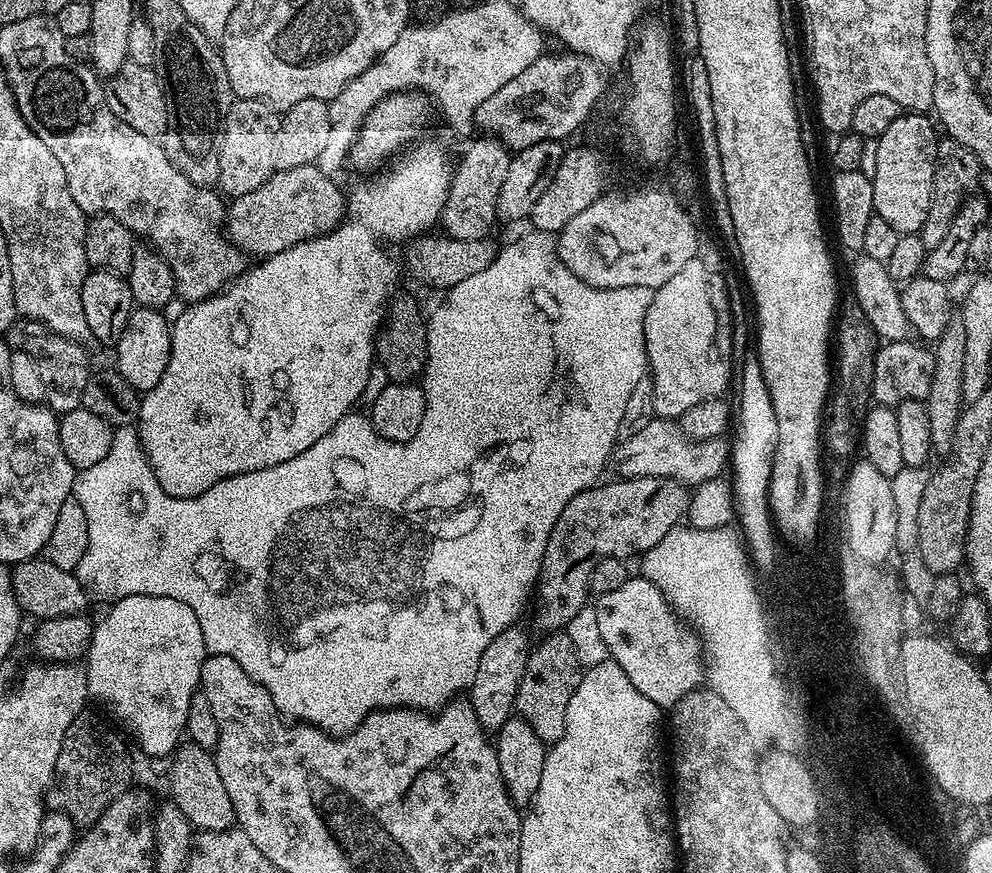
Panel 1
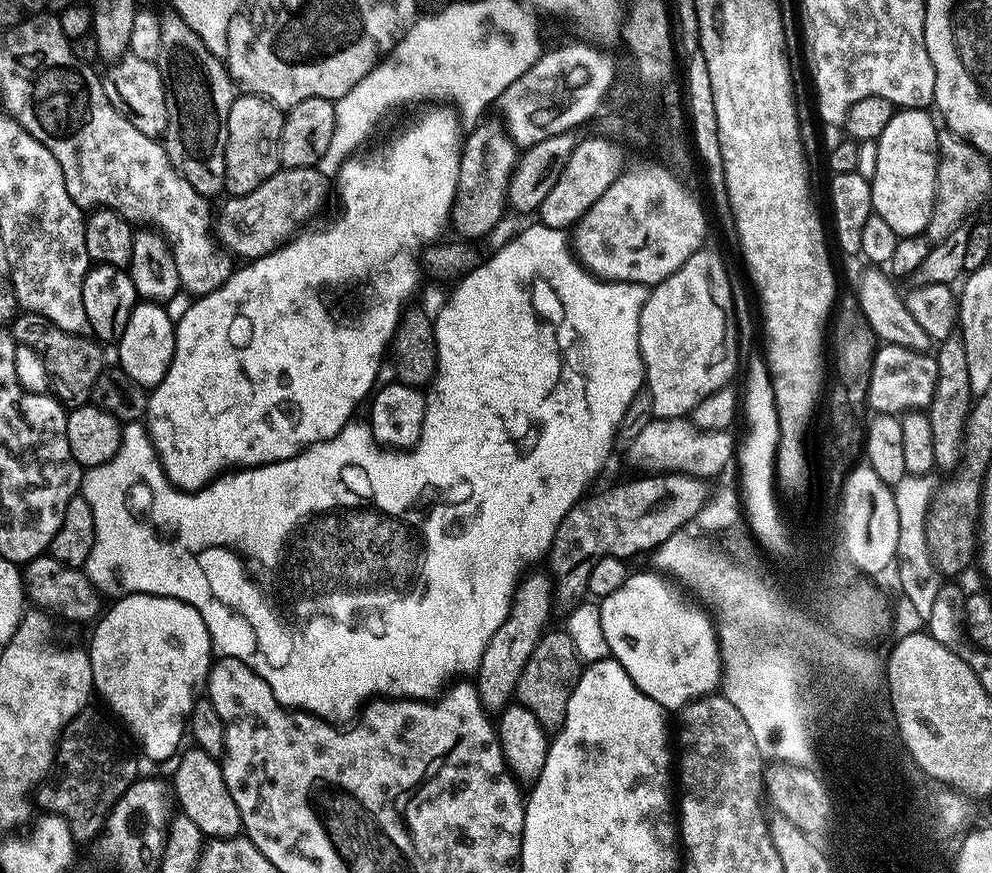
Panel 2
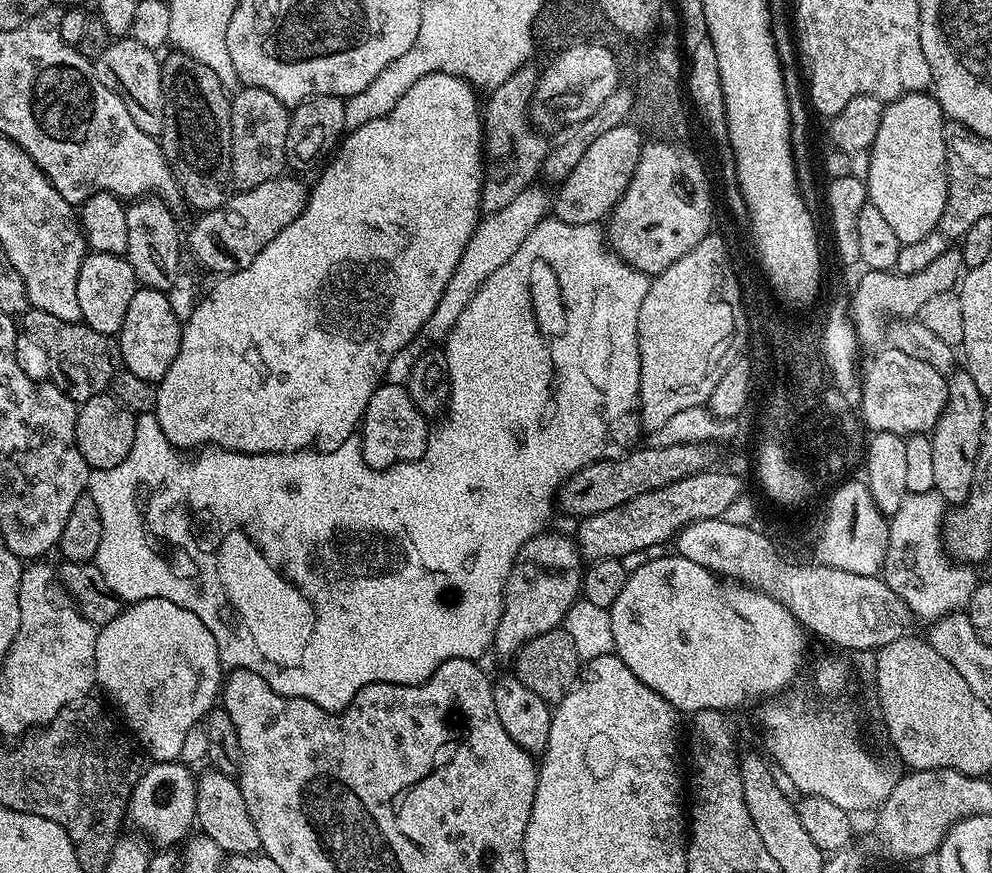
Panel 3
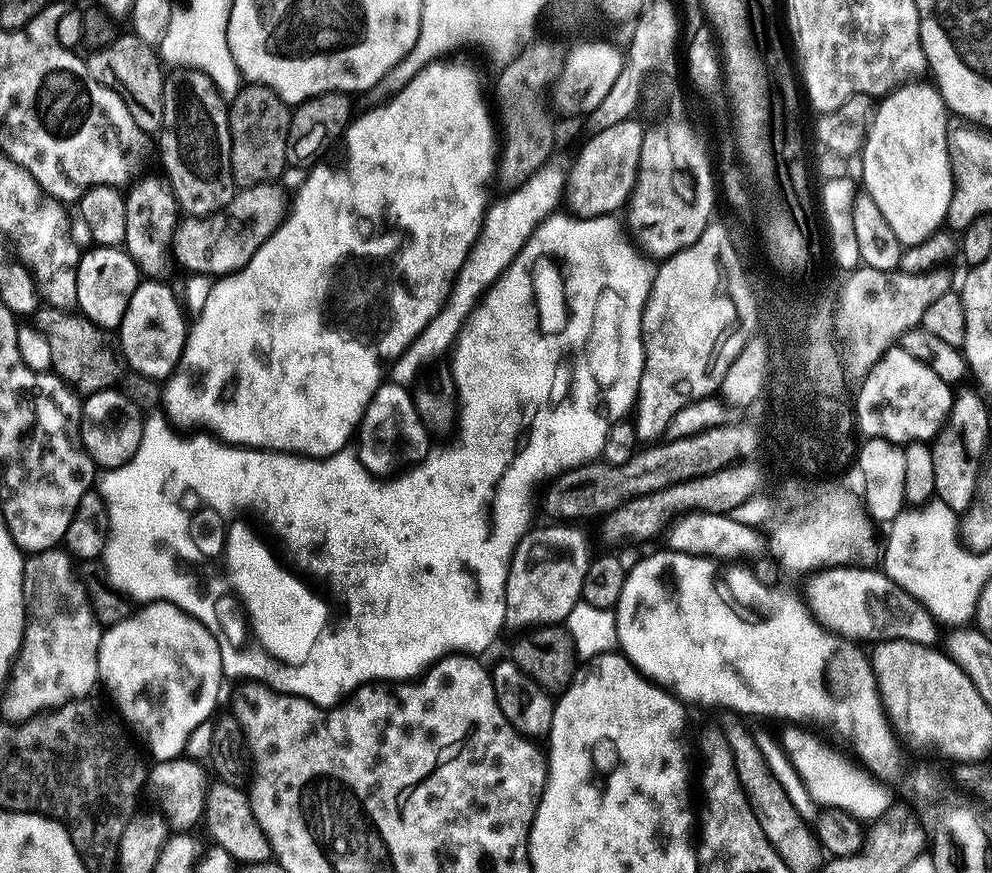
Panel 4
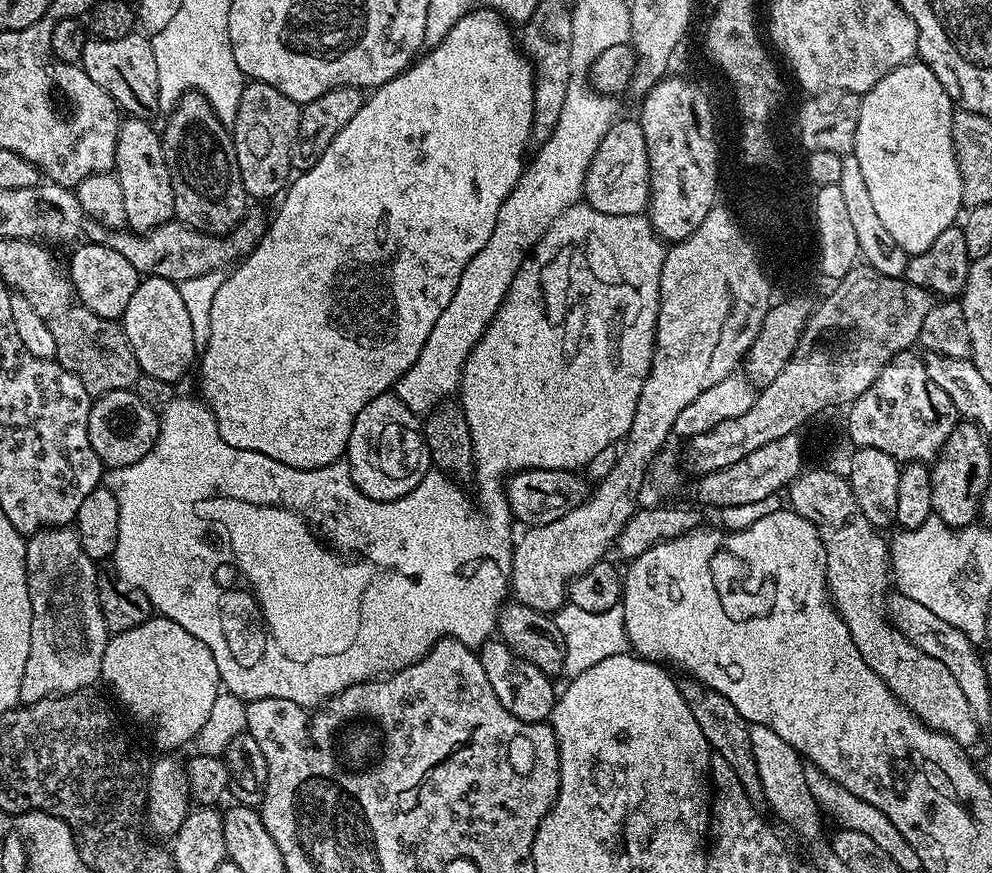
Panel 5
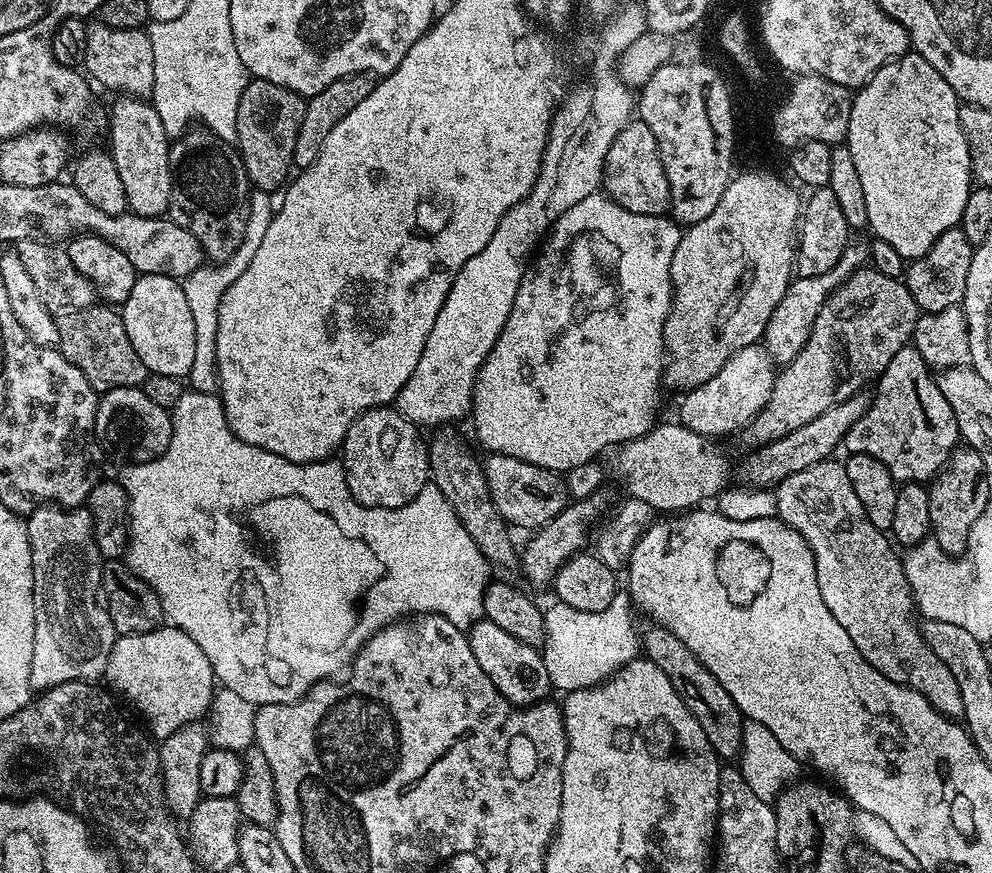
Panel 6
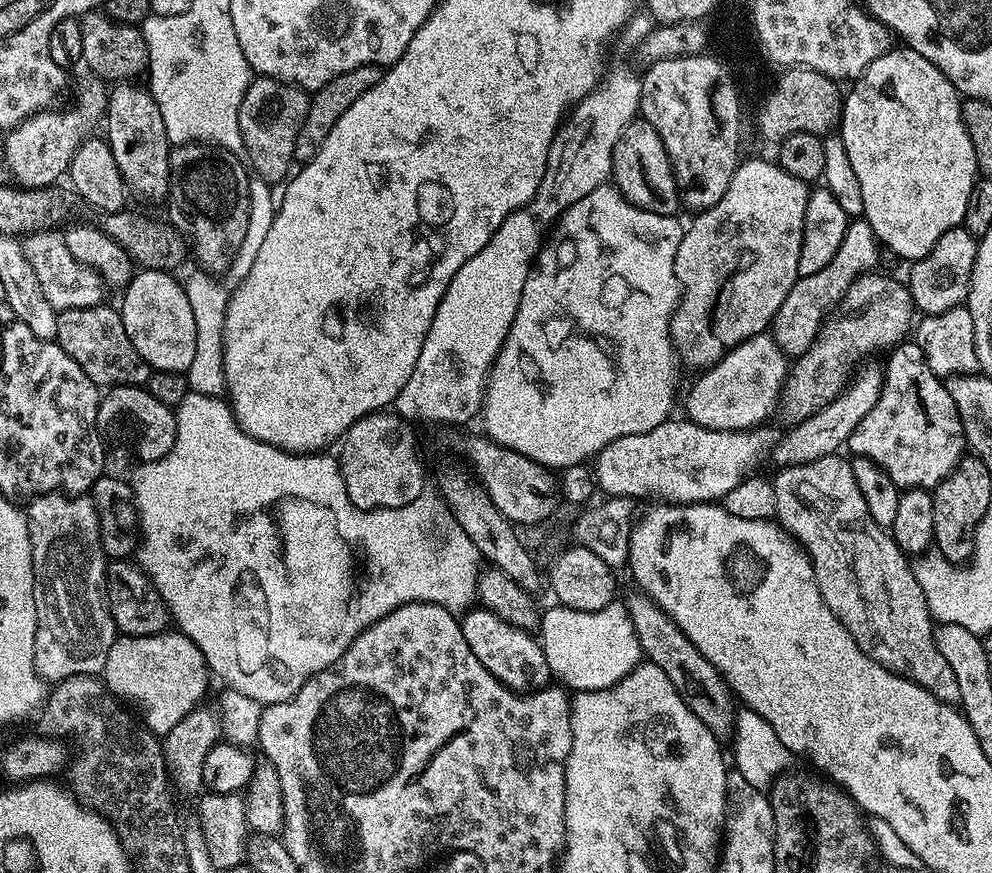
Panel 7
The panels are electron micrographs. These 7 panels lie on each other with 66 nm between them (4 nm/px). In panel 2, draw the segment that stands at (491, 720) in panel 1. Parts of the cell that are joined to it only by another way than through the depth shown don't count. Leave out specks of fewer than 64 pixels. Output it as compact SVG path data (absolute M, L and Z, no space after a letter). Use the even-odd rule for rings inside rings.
M547 571L530 572L517 584L506 622L502 622L502 626L494 630L494 638L490 638L480 659L480 667L474 673L474 683L480 694L480 701L489 710L499 710L509 703L534 646L538 646L549 627L548 619L552 616L552 600L554 601L553 577Z

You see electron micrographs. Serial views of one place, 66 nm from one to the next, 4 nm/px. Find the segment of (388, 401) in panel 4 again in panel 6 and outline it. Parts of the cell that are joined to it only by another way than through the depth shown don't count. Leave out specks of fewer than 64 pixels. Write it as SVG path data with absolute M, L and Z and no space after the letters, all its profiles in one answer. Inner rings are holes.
M392 406L372 408L352 423L342 445L342 463L344 481L356 501L367 508L397 508L425 488L430 480L428 449L420 432Z

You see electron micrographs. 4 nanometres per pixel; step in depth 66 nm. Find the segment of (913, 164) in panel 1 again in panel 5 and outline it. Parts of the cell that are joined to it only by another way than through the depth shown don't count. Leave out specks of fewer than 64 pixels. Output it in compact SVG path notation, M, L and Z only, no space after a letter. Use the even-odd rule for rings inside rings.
M919 58L890 70L890 74L886 74L886 78L880 78L878 82L874 82L872 89L860 96L860 113L858 114L858 130L854 138L854 155L858 158L858 166L862 166L862 179L870 190L870 199L879 220L882 221L882 226L886 226L886 231L907 254L915 254L926 250L926 246L930 246L930 242L934 242L934 238L938 238L938 234L942 234L942 230L951 228L957 223L962 212L964 202L962 198L962 178L960 177L960 167L956 161L956 151L952 141L953 111L953 102L946 94L942 82L938 82L934 70L930 70L930 66L926 66L923 60Z

